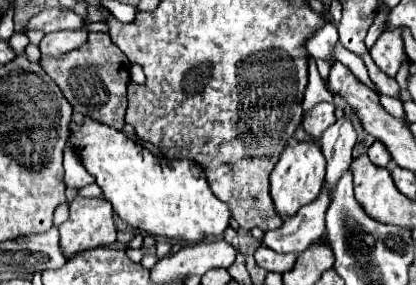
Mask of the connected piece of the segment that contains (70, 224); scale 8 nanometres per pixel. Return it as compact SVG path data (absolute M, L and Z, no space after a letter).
M76 197L70 201L70 217L64 221L60 229L60 247L66 259L72 255L106 247L116 241L116 225L114 211L106 199L84 199Z

